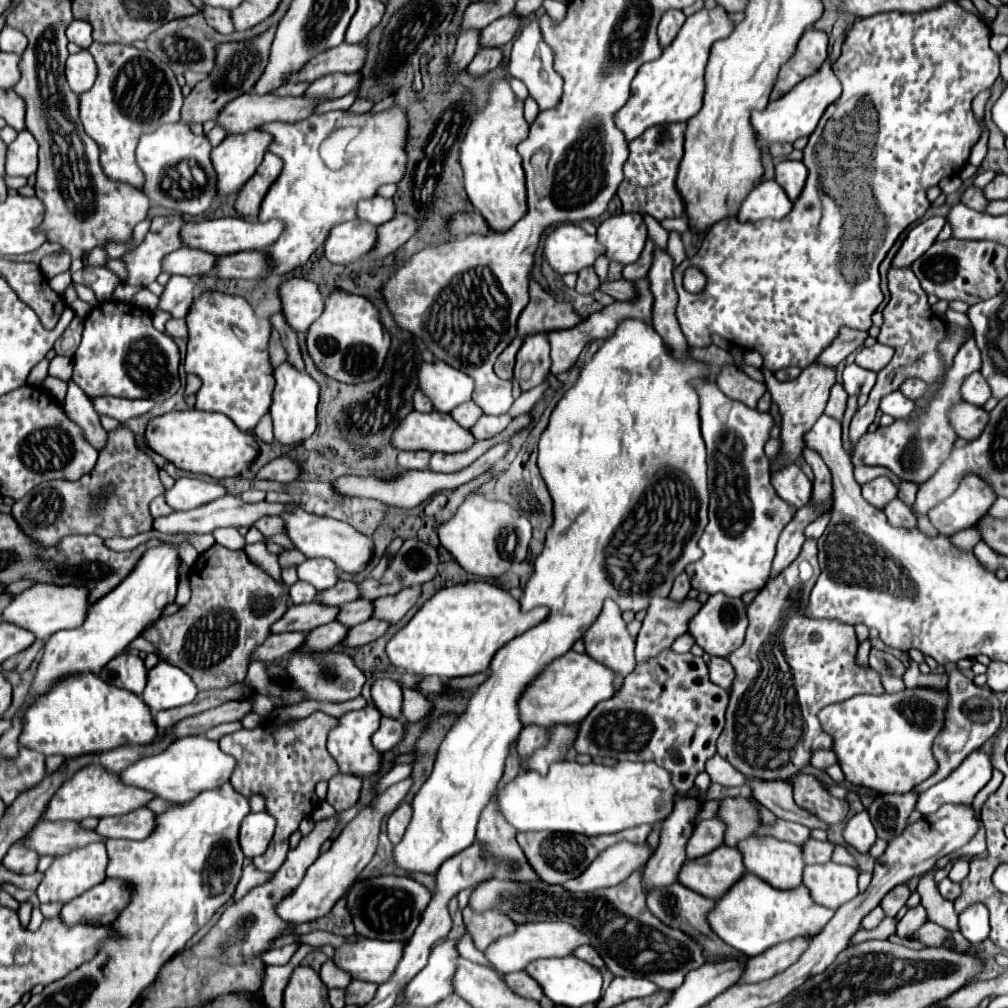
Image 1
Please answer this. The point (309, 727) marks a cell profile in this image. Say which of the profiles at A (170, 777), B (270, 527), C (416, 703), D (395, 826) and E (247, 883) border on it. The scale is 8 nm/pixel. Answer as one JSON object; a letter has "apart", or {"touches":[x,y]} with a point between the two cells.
{"A":{"touches":[229,755]},"B":"apart","C":"apart","D":"apart","E":{"touches":[259,868]}}

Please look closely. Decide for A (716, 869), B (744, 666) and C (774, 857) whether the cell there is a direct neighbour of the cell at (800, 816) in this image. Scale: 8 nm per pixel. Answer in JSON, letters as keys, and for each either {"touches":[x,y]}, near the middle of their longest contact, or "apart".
{"A":"apart","B":{"touches":[765,780]},"C":"apart"}

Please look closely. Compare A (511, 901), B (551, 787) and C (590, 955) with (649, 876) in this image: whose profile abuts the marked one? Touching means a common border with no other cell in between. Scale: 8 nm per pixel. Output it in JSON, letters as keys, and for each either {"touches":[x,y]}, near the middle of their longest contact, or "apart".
{"A":{"touches":[642,881]},"B":{"touches":[671,810]},"C":"apart"}

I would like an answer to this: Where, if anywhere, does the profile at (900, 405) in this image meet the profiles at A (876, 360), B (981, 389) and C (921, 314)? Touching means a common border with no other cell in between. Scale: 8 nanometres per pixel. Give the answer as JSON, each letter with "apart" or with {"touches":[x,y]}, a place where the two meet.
{"A":"apart","B":"apart","C":{"touches":[884,397]}}

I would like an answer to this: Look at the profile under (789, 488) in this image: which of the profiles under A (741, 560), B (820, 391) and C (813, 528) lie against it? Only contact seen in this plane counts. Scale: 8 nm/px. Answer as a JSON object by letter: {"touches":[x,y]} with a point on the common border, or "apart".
{"A":{"touches":[777,492]},"B":{"touches":[782,465]},"C":"apart"}

